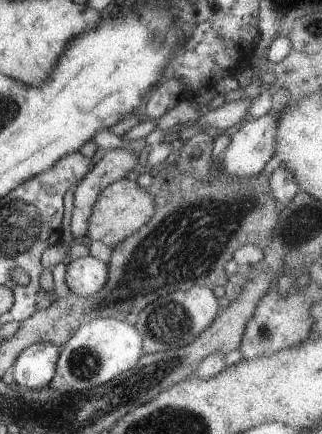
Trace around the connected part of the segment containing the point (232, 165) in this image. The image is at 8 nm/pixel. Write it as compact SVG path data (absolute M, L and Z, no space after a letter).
M271 108L269 112L246 121L235 133L231 133L227 147L221 153L221 167L226 172L228 178L251 177L255 173L262 171L265 163L269 161L275 153L275 125L277 125L277 115L279 110Z

